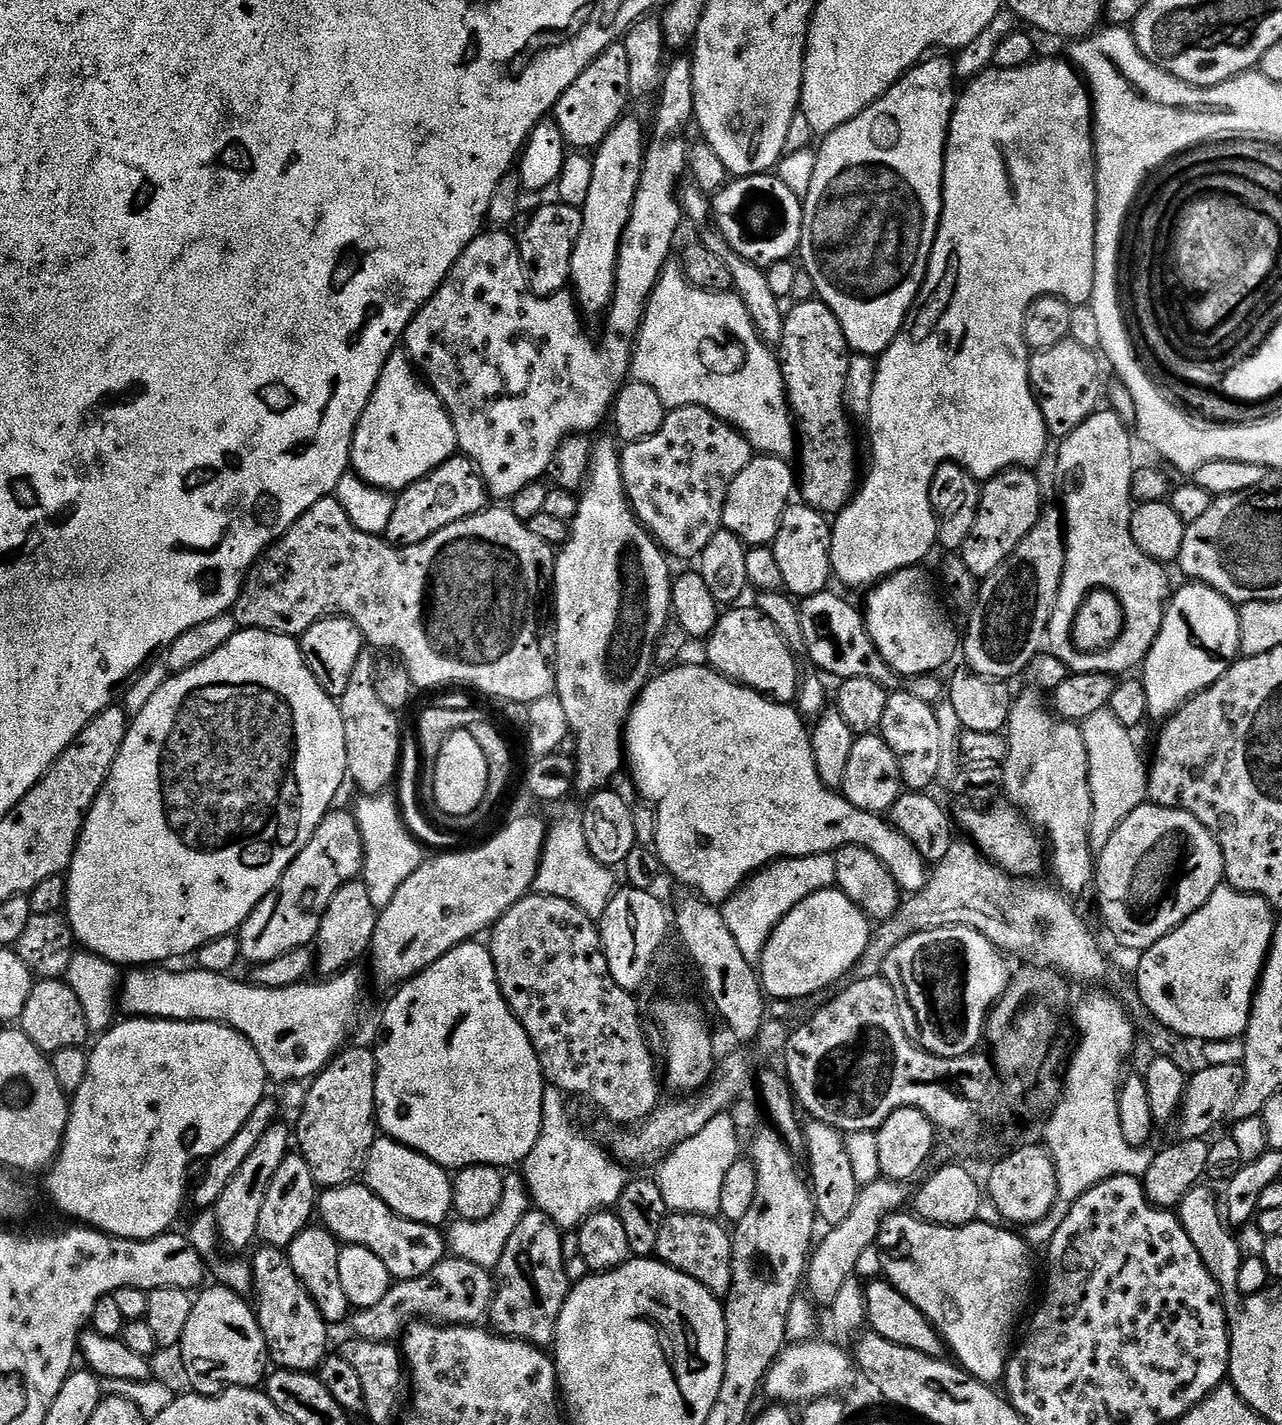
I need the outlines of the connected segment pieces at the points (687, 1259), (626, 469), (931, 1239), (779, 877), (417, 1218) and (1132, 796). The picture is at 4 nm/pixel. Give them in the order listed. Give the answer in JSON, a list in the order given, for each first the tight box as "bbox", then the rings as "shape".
[{"bbox":[655,1211,732,1297],"shape":[[[673,1211],[665,1216],[662,1230],[658,1230],[655,1257],[698,1279],[715,1296],[727,1297],[732,1285],[732,1237],[723,1226],[711,1215]]]},{"bbox":[622,406,754,557],"shape":[[[685,406],[672,408],[665,415],[664,425],[662,430],[658,430],[658,434],[629,443],[625,448],[628,449],[623,449],[622,452],[622,471],[629,501],[639,509],[639,519],[651,529],[663,551],[668,554],[673,552],[676,556],[693,555],[692,557],[704,552],[710,538],[721,531],[724,503],[728,500],[730,486],[737,483],[739,476],[736,475],[754,457],[752,443],[739,428],[721,420],[710,410]]]},{"bbox":[897,1214,1032,1385],"shape":[[[908,1214],[908,1232],[916,1236],[916,1244],[928,1240],[928,1260],[920,1268],[908,1268],[908,1284],[900,1284],[897,1290],[930,1321],[943,1343],[952,1347],[959,1367],[975,1380],[999,1385],[1013,1343],[1012,1327],[1032,1292],[1030,1245],[1023,1235],[1015,1236],[1004,1226],[973,1222],[962,1225],[964,1232],[959,1228],[932,1232],[932,1224],[920,1228],[922,1223]]]},{"bbox":[722,854,836,961],"shape":[[[832,854],[789,856],[783,860],[774,860],[767,868],[755,873],[745,886],[737,888],[722,904],[726,926],[730,926],[730,934],[734,934],[734,942],[738,942],[742,954],[746,954],[748,960],[759,961],[778,922],[782,922],[782,918],[786,918],[794,906],[815,892],[831,889],[835,882],[836,858]]]},{"bbox":[366,1138,453,1226],"shape":[[[378,1138],[372,1143],[366,1183],[375,1196],[382,1198],[392,1210],[414,1222],[440,1226],[448,1212],[450,1216],[453,1211],[452,1180],[449,1173],[422,1153],[391,1138]]]},{"bbox":[1083,714,1148,854],"shape":[[[1110,714],[1091,716],[1083,723],[1089,751],[1092,792],[1091,848],[1099,854],[1105,850],[1112,834],[1138,805],[1145,803],[1148,790],[1148,766],[1138,750],[1135,733]]]}]

